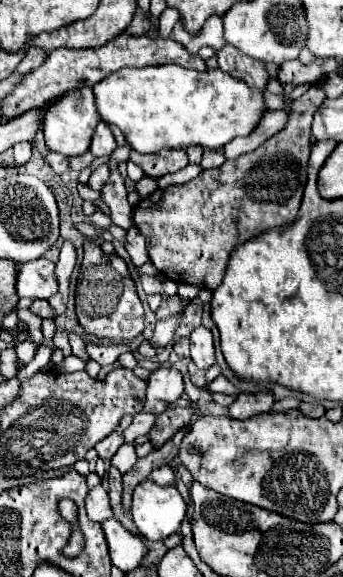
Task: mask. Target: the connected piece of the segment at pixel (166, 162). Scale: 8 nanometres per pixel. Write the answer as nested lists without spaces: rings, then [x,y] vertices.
[[[130,151],[130,161],[140,165],[146,175],[158,179],[166,173],[180,171],[182,167],[188,165],[186,151],[160,151],[154,155],[142,155],[138,151]]]

